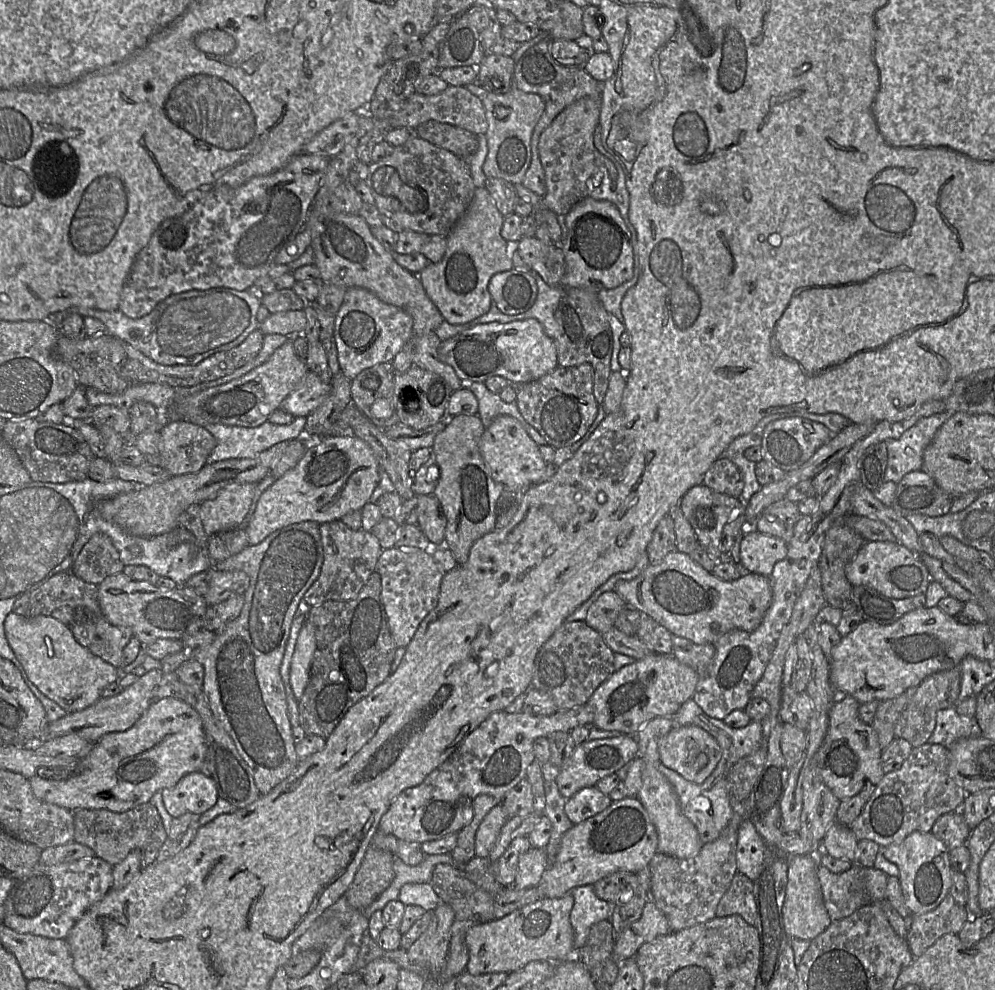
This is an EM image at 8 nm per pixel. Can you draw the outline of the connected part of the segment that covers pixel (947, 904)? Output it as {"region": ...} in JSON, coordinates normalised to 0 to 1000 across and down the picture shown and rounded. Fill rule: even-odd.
{"region":[[[955,902],[940,918],[917,925],[917,934],[910,948],[919,968],[926,966],[948,944],[962,944],[976,927],[972,917],[963,914]]]}

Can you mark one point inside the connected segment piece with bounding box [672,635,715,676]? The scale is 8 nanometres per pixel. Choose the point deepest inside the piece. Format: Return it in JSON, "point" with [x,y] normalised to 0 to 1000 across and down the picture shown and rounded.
{"point":[702,663]}

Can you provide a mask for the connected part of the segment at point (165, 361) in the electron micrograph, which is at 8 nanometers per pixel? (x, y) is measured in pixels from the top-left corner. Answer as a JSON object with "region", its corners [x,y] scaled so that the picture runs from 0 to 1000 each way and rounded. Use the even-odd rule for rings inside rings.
{"region":[[[228,290],[189,293],[163,303],[148,318],[133,322],[120,311],[105,314],[70,310],[71,317],[103,324],[107,335],[128,345],[146,360],[162,369],[196,369],[217,356],[231,354],[242,347],[259,331],[258,316],[262,300],[252,293]]]}

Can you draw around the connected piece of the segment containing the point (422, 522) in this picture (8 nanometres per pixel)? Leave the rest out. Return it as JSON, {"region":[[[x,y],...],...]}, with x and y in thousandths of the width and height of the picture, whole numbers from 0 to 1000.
{"region":[[[419,500],[418,517],[419,530],[431,549],[431,555],[447,553],[449,524],[440,504],[436,500]]]}

